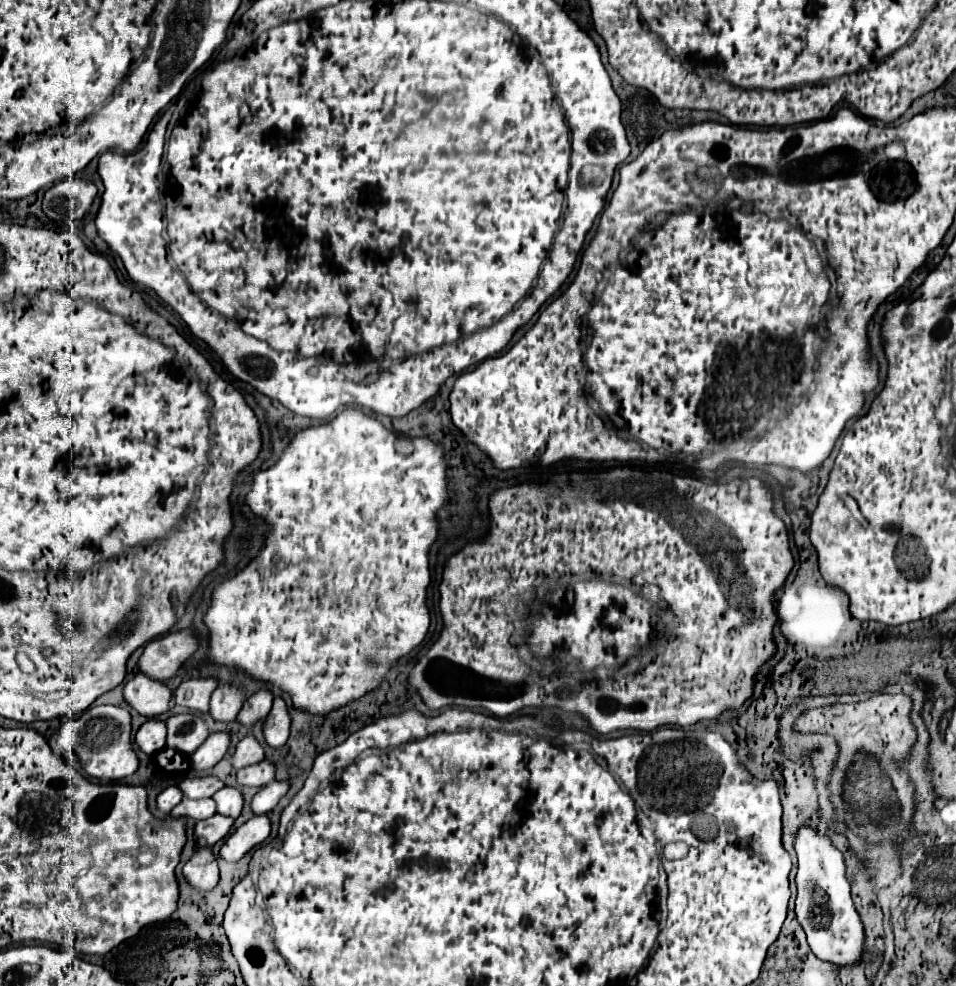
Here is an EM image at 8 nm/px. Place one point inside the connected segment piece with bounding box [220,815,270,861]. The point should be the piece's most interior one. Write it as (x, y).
(254, 831)

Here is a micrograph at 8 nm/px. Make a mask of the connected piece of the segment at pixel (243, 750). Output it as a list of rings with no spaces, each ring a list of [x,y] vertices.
[[[246,735],[238,745],[236,745],[236,751],[232,755],[232,767],[234,769],[242,769],[246,765],[254,765],[258,761],[264,759],[264,747],[262,743],[258,743],[256,737],[252,735]]]

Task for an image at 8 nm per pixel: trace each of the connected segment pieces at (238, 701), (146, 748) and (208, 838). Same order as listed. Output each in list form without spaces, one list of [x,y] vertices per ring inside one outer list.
[[[220,685],[210,699],[210,715],[216,721],[234,721],[246,695],[236,685]]]
[[[160,719],[146,721],[136,733],[136,743],[148,755],[162,751],[166,747],[166,723]]]
[[[216,813],[214,817],[208,817],[206,821],[198,821],[196,829],[194,829],[194,837],[196,837],[198,847],[218,843],[222,837],[228,835],[232,823],[234,823],[232,817],[226,817],[220,813]]]

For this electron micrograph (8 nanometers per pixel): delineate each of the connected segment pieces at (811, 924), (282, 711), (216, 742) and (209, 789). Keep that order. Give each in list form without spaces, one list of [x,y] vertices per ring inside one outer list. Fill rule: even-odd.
[[[802,825],[796,835],[796,853],[798,853],[796,919],[808,937],[812,953],[820,961],[828,961],[836,967],[860,963],[866,935],[864,925],[852,903],[850,883],[844,875],[846,867],[842,853],[832,845],[828,835],[812,831],[806,825]]]
[[[282,697],[274,699],[272,711],[266,717],[264,723],[264,737],[270,747],[282,747],[290,735],[290,713],[286,707],[286,701]]]
[[[212,733],[208,739],[190,755],[192,767],[196,771],[208,771],[212,769],[228,751],[230,747],[230,733]]]
[[[200,775],[200,777],[192,777],[192,779],[186,777],[184,781],[180,781],[180,789],[184,791],[184,795],[188,799],[212,797],[222,787],[224,787],[224,781],[214,775]]]

